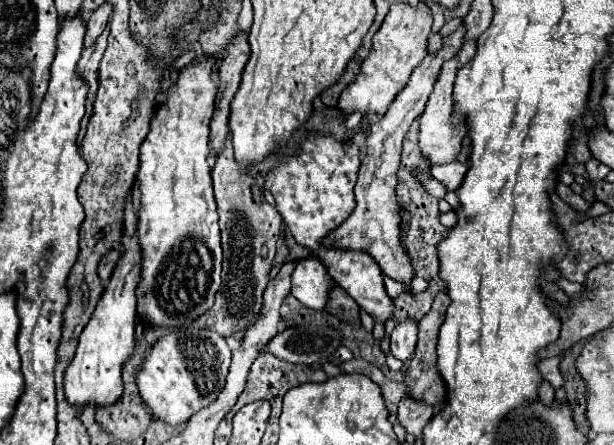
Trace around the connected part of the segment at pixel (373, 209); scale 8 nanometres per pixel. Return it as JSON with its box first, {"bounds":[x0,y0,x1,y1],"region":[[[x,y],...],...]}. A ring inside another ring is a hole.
{"bounds":[324,24,464,292],"region":[[[464,24],[452,32],[450,36],[442,38],[442,48],[434,54],[428,54],[414,70],[412,76],[406,84],[406,88],[396,96],[396,100],[390,104],[388,112],[384,118],[370,126],[368,130],[368,150],[366,158],[362,160],[360,172],[358,172],[358,182],[356,182],[356,210],[350,214],[350,218],[332,232],[324,242],[332,244],[336,248],[352,248],[352,250],[364,250],[372,258],[376,258],[380,270],[384,276],[390,276],[396,282],[402,282],[406,286],[406,292],[410,292],[410,282],[414,278],[410,256],[404,246],[402,238],[402,228],[400,228],[400,206],[396,200],[396,172],[400,166],[400,152],[402,152],[402,140],[404,134],[408,132],[410,124],[414,118],[424,112],[424,106],[428,102],[428,96],[432,92],[432,86],[436,82],[436,76],[440,72],[440,66],[456,56],[456,52],[462,48],[462,38],[464,38]]]}

